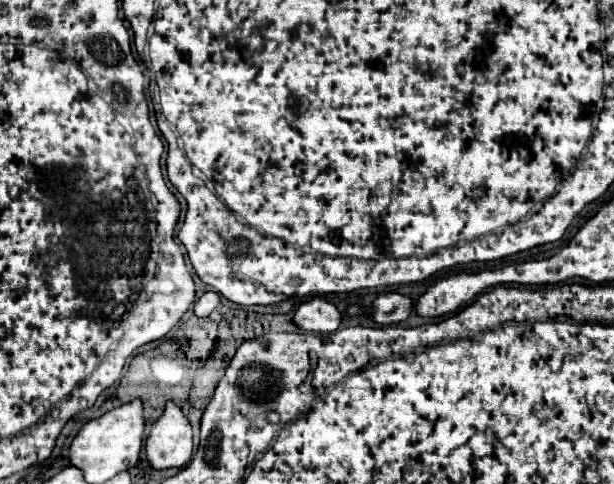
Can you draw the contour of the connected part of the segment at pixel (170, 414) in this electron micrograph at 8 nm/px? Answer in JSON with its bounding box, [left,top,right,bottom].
[145,402,193,468]

